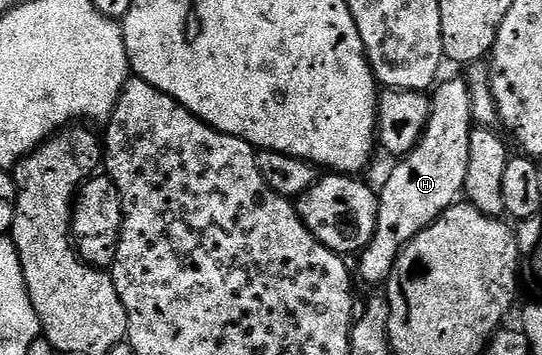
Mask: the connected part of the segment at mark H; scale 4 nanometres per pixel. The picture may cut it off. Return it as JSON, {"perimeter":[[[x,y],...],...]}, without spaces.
{"perimeter":[[[443,80],[441,84],[433,90],[430,97],[430,118],[426,124],[424,135],[420,139],[420,143],[412,150],[408,156],[401,158],[397,162],[398,165],[386,177],[386,182],[383,183],[382,189],[378,193],[378,222],[376,223],[376,231],[372,235],[372,239],[368,243],[368,247],[362,250],[360,256],[357,258],[358,269],[356,265],[356,273],[363,277],[366,281],[379,281],[385,283],[390,279],[390,272],[394,270],[396,259],[402,254],[403,249],[416,239],[416,235],[420,235],[420,231],[424,231],[434,222],[437,217],[440,217],[444,211],[448,211],[456,202],[463,196],[464,193],[464,179],[468,179],[468,139],[470,138],[470,130],[475,124],[474,116],[472,115],[472,99],[470,98],[470,86],[465,80],[462,81],[446,81]]]}

